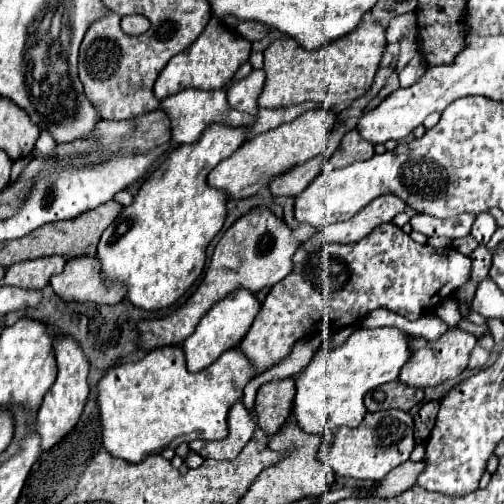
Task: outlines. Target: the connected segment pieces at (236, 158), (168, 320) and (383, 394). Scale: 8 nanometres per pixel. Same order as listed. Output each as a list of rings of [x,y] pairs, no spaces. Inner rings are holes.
[[[326,108],[308,110],[306,114],[298,116],[294,122],[282,124],[274,130],[268,130],[248,142],[244,142],[232,156],[224,158],[210,174],[208,174],[208,186],[226,192],[232,200],[242,200],[256,196],[262,188],[266,188],[276,176],[284,174],[286,170],[308,162],[310,158],[318,156],[324,146],[328,132],[332,130],[336,120],[336,114]]]
[[[258,208],[236,220],[220,238],[210,258],[210,266],[200,282],[198,290],[188,298],[184,306],[180,306],[174,314],[160,318],[160,320],[142,320],[138,324],[140,330],[140,346],[144,350],[180,344],[184,342],[194,328],[198,326],[200,318],[222,298],[232,294],[234,290],[246,288],[252,294],[258,294],[262,288],[272,288],[280,280],[284,280],[290,272],[294,272],[294,252],[298,250],[298,240],[294,240],[292,230],[276,218],[272,212]]]
[[[400,380],[382,384],[378,388],[374,388],[374,392],[366,394],[366,410],[368,412],[378,412],[378,410],[410,410],[416,404],[420,404],[424,398],[424,390],[422,388],[412,388],[402,384]]]

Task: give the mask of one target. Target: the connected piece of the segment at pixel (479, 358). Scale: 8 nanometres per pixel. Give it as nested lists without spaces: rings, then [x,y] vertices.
[[[476,346],[474,352],[470,354],[468,368],[482,368],[482,366],[486,366],[488,360],[490,360],[490,356],[492,356],[492,350],[486,350],[482,346]]]

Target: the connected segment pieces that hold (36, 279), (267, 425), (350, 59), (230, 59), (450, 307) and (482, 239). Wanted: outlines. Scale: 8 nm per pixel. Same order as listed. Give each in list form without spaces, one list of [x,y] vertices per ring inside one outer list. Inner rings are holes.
[[[46,256],[46,258],[28,260],[28,262],[18,262],[6,270],[2,284],[42,290],[48,284],[50,276],[60,274],[64,270],[64,264],[66,264],[66,258],[62,256]]]
[[[294,378],[272,380],[258,388],[256,422],[272,436],[288,420],[294,404]]]
[[[362,20],[360,26],[316,50],[304,50],[292,38],[280,38],[264,50],[266,82],[258,98],[260,108],[294,106],[306,100],[314,100],[322,106],[336,106],[352,102],[364,96],[378,70],[380,58],[386,48],[386,32],[372,20]]]
[[[212,18],[210,24],[204,28],[204,32],[198,36],[194,44],[190,44],[184,52],[176,54],[166,68],[160,72],[156,84],[154,84],[154,96],[158,100],[164,100],[172,94],[178,94],[186,88],[198,88],[198,90],[220,90],[224,88],[250,56],[252,44],[226,28],[218,18]]]
[[[444,300],[444,302],[440,302],[438,304],[438,308],[436,308],[436,314],[440,316],[440,318],[444,318],[444,322],[450,326],[450,328],[456,328],[458,324],[460,324],[460,314],[456,314],[458,312],[458,308],[454,308],[454,302],[450,302],[450,300]]]
[[[486,212],[486,214],[478,214],[478,222],[474,222],[474,228],[472,228],[472,232],[470,232],[470,236],[474,238],[474,240],[478,240],[480,244],[488,244],[488,240],[490,240],[490,236],[496,232],[496,222],[494,222],[494,218]]]

